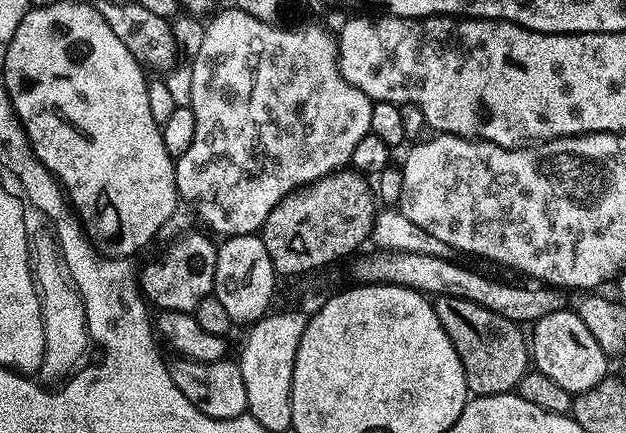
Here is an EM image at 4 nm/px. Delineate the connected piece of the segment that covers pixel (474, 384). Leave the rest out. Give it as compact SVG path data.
M440 294L434 299L433 305L437 320L441 320L441 328L445 328L453 348L457 348L457 356L467 377L468 391L475 396L512 393L518 387L519 381L529 373L529 338L524 327L513 320L505 320L505 316L489 312L489 308L481 308L481 304L473 304L473 300L457 296Z

